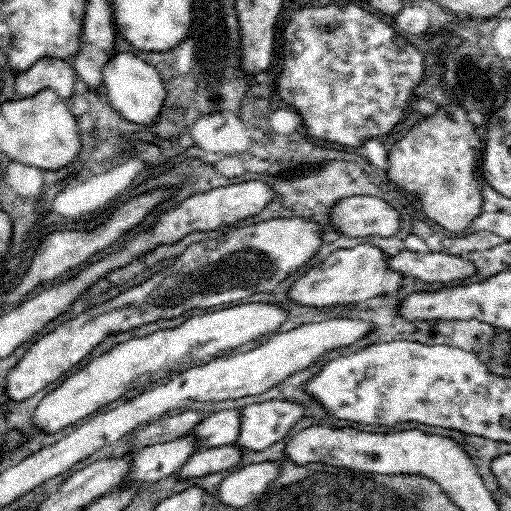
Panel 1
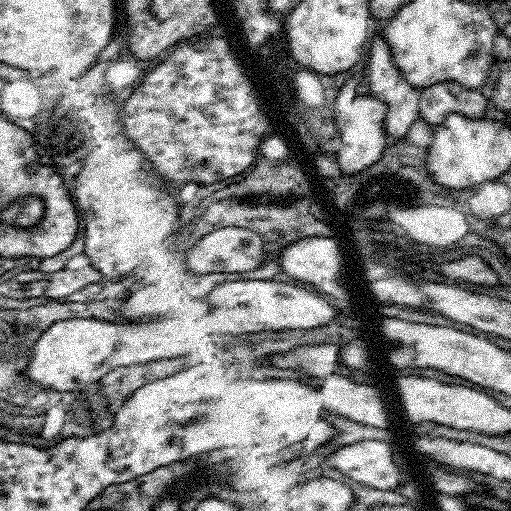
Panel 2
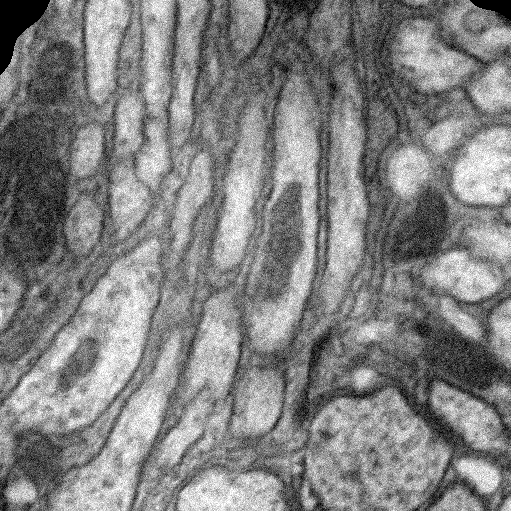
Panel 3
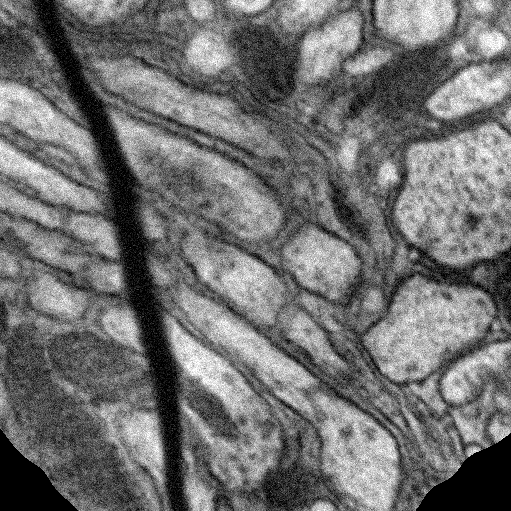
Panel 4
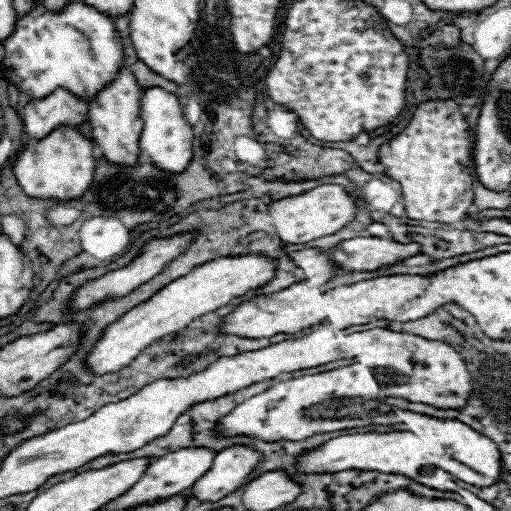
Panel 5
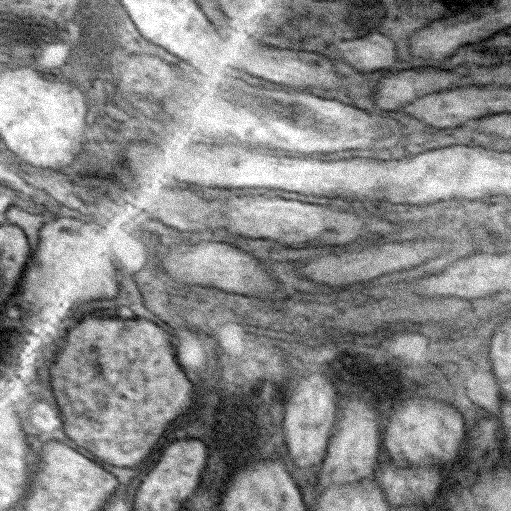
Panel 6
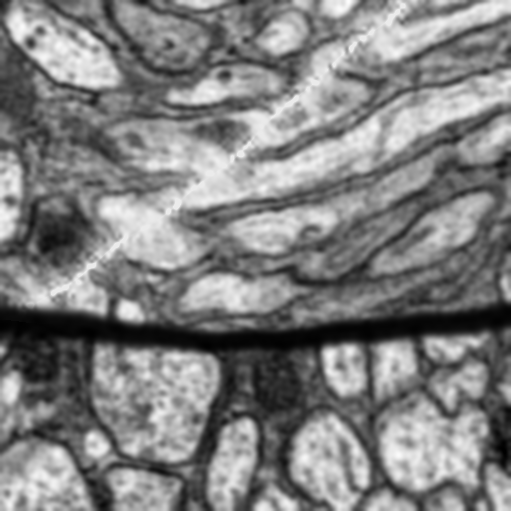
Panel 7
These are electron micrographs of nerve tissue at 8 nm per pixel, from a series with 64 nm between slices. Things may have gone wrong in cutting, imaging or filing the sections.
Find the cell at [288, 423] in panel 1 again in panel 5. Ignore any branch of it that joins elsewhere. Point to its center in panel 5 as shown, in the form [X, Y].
[231, 466]

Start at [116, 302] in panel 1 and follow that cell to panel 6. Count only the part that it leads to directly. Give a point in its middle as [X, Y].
[335, 269]

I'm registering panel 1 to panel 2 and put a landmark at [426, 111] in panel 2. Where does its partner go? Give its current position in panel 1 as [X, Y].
[71, 87]

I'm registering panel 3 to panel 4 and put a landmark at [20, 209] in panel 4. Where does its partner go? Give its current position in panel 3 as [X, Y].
[150, 62]

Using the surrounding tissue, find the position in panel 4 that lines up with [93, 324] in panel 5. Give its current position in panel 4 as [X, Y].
[110, 101]

